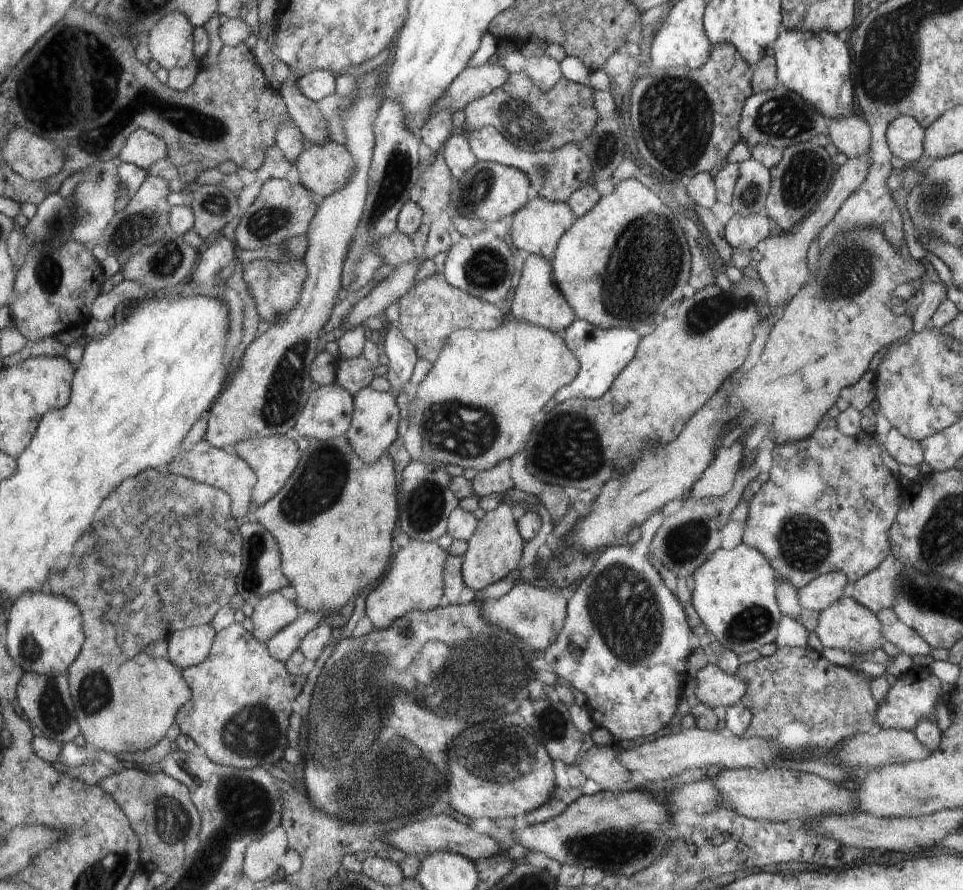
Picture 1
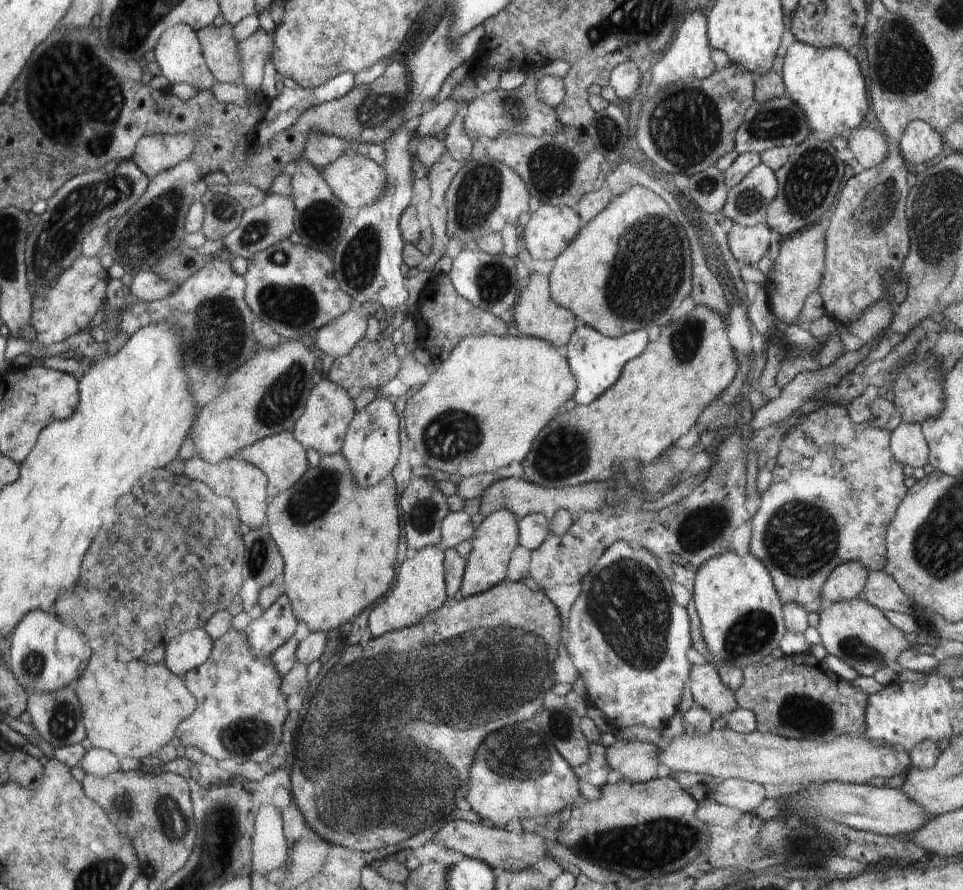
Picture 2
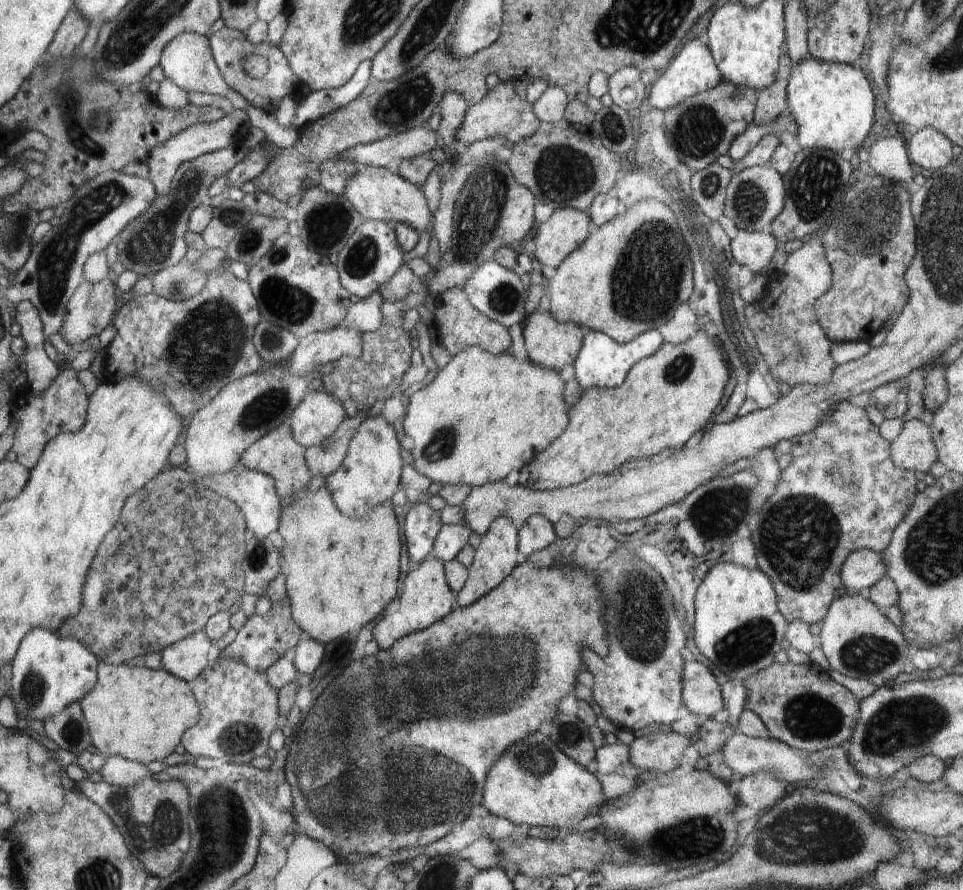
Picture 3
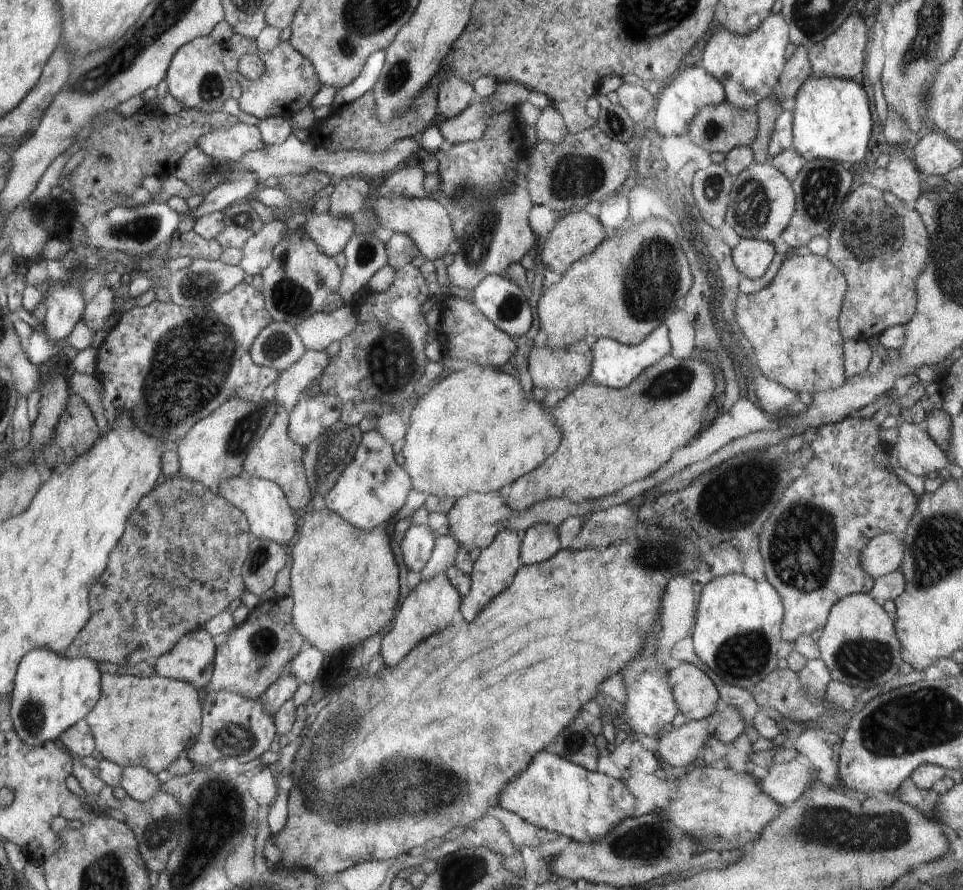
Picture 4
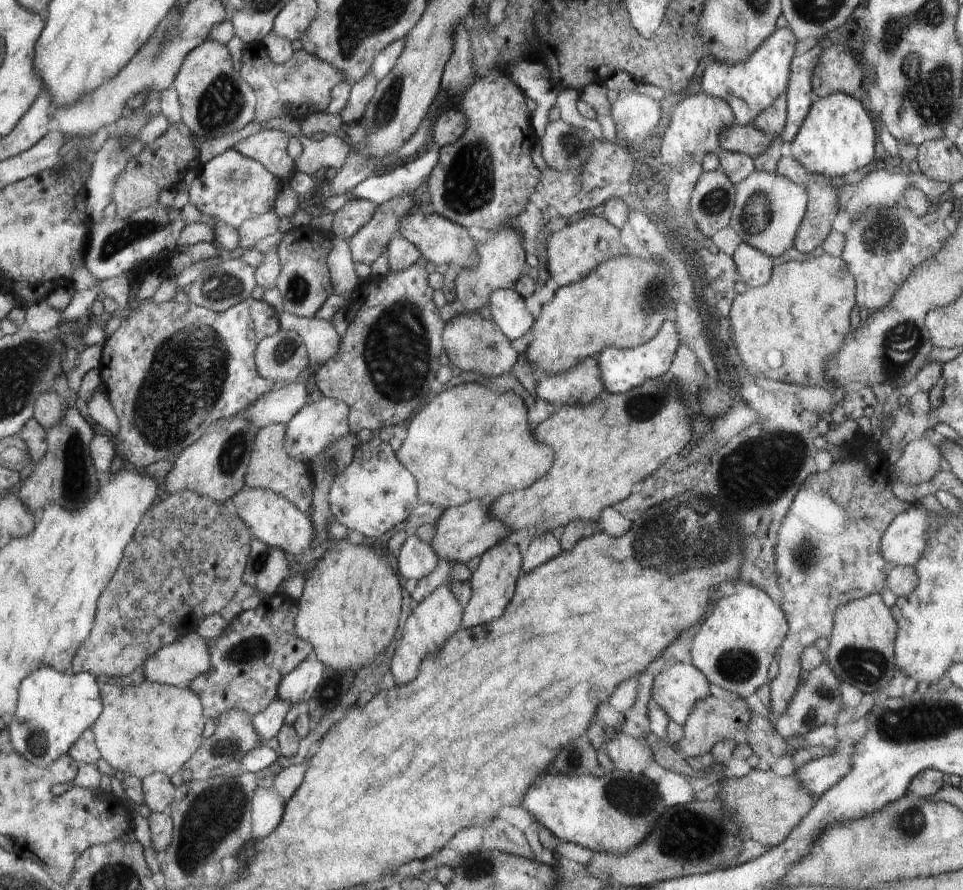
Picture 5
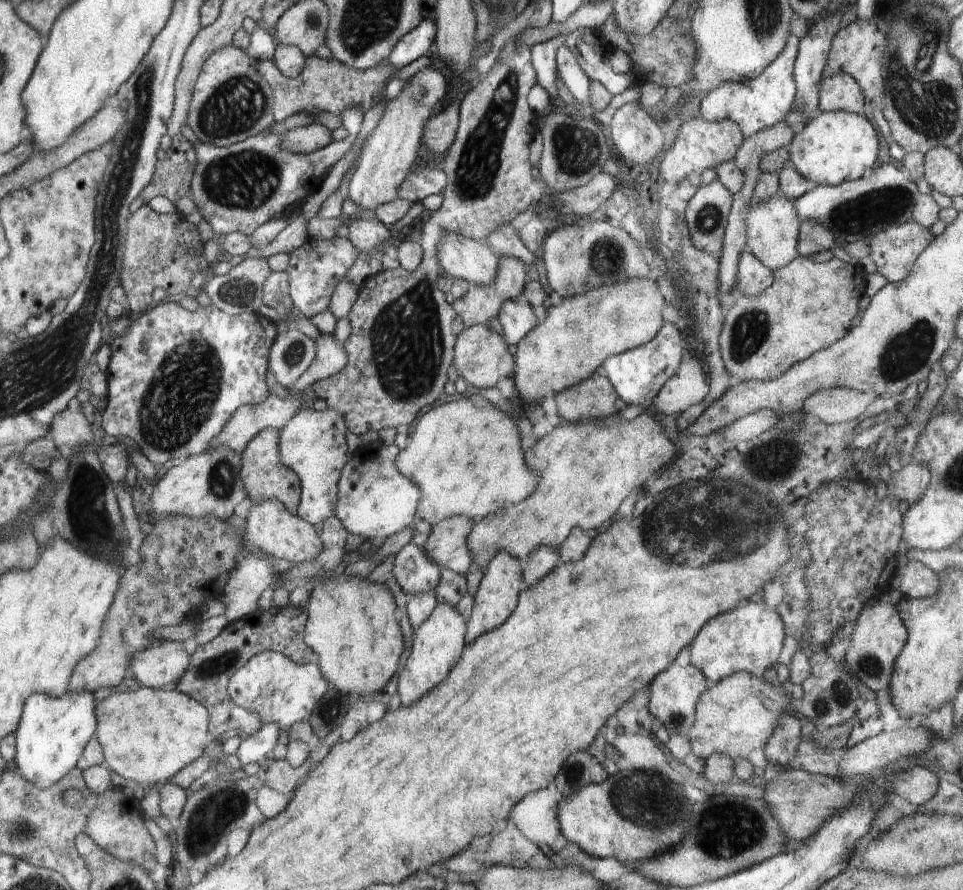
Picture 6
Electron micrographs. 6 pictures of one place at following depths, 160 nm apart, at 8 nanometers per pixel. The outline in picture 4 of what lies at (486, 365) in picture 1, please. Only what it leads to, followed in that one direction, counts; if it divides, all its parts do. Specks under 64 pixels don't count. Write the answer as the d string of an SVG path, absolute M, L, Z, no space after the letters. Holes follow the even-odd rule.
M480 365L470 366L452 373L451 376L440 380L440 382L433 386L428 392L421 393L421 399L412 410L410 416L410 423L407 428L407 433L405 434L402 454L406 472L410 473L410 476L413 477L414 490L418 490L418 492L422 492L422 494L426 494L427 496L452 497L456 500L470 493L499 492L506 484L512 484L525 475L528 475L529 472L540 467L560 446L562 438L561 430L556 426L553 418L552 420L550 420L550 418L552 418L552 416L545 411L543 403L539 399L536 399L535 396L530 397L529 393L526 393L524 389L521 388L521 381L514 375L509 375L495 368Z

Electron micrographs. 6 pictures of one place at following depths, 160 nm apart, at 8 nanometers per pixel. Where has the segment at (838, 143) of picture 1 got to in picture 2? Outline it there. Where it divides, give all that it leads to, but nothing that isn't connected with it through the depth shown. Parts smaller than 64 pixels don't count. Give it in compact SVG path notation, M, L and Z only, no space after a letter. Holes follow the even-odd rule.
M857 128L848 141L850 152L864 169L878 167L887 159L889 146L886 136L876 129Z

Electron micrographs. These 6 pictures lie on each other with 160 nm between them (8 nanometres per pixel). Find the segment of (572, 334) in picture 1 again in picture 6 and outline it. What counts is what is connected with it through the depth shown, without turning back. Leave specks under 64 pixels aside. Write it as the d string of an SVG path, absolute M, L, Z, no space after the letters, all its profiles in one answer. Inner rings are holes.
M666 323L658 331L656 338L649 343L606 359L605 368L602 371L610 377L618 396L621 396L627 405L641 405L644 400L654 400L660 388L676 374L680 360L682 360L680 332L672 326L672 323Z

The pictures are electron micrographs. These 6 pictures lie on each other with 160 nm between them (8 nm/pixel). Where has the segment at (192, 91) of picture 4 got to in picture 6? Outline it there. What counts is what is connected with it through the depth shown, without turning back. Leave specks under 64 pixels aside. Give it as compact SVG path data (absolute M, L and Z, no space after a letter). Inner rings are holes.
M234 44L216 49L203 62L190 101L187 125L200 143L227 147L266 131L274 122L273 88L257 68L257 60Z

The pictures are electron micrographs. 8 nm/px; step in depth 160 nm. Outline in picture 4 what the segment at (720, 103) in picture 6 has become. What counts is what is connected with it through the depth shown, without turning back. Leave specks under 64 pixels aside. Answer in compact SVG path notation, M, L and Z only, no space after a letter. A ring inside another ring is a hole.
M771 12L756 31L746 36L731 33L723 26L718 26L720 31L708 40L699 64L724 85L728 95L726 102L739 109L756 110L761 100L772 96L786 62L784 52L788 46L789 27L786 23L781 14Z

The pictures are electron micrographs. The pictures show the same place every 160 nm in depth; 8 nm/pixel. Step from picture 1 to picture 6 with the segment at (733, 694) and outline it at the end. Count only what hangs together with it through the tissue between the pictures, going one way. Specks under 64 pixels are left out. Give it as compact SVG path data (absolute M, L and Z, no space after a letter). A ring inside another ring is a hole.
M676 661L662 671L654 679L650 687L648 710L659 720L671 734L688 736L694 726L697 716L697 704L700 696L706 691L706 676L692 663L681 666Z

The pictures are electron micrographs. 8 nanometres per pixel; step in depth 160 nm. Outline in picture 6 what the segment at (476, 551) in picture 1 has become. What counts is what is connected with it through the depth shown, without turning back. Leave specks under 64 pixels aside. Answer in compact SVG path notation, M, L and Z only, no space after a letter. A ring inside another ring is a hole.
M500 551L489 562L473 598L473 607L469 616L469 630L465 636L466 643L472 644L488 631L501 627L509 620L519 603L520 588L522 588L522 568L518 564L518 559L509 552Z

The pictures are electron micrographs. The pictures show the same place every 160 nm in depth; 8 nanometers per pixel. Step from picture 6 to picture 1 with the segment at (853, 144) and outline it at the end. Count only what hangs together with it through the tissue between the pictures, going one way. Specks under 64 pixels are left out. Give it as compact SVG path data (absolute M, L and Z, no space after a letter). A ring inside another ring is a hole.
M783 30L772 46L772 55L782 86L807 100L827 122L844 119L844 112L852 106L855 88L850 82L850 52L838 35L830 31Z

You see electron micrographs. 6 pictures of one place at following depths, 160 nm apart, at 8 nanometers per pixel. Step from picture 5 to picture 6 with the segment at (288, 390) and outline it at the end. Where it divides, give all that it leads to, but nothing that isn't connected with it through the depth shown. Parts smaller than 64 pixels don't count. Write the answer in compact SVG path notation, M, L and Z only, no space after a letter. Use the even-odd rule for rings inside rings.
M304 393L296 394L296 396L292 394L292 396L289 395L285 399L270 395L270 398L266 399L262 404L238 407L236 414L225 424L224 430L213 440L213 444L216 447L224 445L225 447L231 448L233 451L242 453L247 447L249 440L252 440L261 430L271 428L280 432L302 407L304 398Z

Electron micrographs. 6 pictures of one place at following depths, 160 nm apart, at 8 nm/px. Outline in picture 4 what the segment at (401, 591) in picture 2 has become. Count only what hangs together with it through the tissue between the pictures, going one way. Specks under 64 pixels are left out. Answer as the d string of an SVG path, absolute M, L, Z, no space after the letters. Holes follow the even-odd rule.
M438 573L431 579L422 579L413 591L410 591L406 600L394 619L394 626L390 632L385 633L381 640L381 655L388 667L396 667L406 656L418 648L429 636L442 631L454 622L454 614L460 606L460 595L446 580L444 573Z

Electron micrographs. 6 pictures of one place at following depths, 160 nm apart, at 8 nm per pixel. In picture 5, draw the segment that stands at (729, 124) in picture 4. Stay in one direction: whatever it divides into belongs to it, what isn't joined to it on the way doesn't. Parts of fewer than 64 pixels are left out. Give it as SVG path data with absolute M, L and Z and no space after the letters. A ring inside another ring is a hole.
M737 122L723 131L720 150L747 154L755 159L764 155L771 146L773 138L752 125L742 126Z

